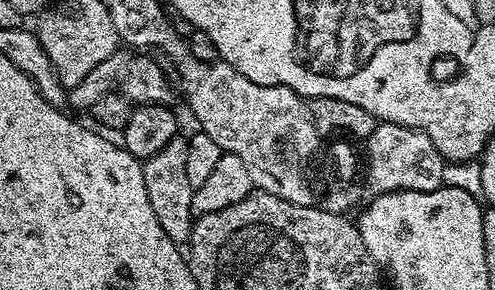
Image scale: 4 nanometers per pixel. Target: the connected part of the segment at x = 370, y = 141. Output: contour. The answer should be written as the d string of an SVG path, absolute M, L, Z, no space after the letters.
M375 122L374 132L364 141L366 183L379 196L394 191L435 191L446 183L447 160L432 145L425 131L411 131L395 123Z

